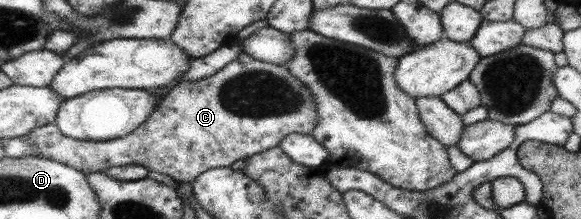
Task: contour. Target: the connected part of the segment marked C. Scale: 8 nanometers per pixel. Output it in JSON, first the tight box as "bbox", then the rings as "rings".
{"bbox":[25,52,317,184],"rings":[[[240,52],[220,71],[198,81],[182,81],[174,85],[159,100],[157,107],[131,133],[110,141],[75,141],[59,134],[54,124],[42,125],[29,132],[25,139],[37,149],[36,157],[52,159],[68,165],[82,174],[106,172],[122,165],[140,165],[147,171],[166,175],[176,183],[189,184],[208,169],[231,167],[234,162],[277,147],[290,133],[309,135],[317,116],[312,93],[296,77],[288,73],[285,65],[257,60]]]}

